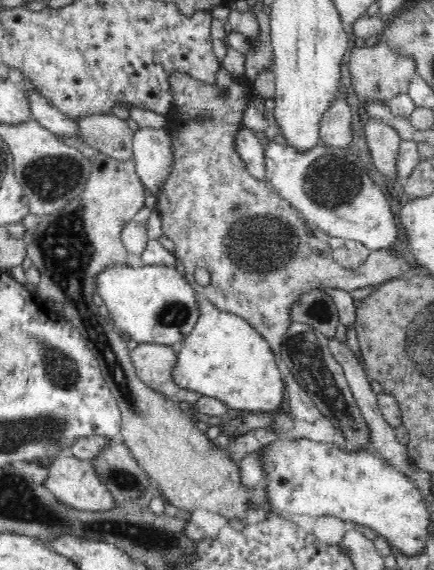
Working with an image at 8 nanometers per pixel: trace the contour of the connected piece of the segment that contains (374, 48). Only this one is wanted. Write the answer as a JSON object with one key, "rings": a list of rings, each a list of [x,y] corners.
{"rings":[[[384,42],[362,45],[350,53],[348,64],[352,78],[353,91],[359,96],[364,105],[367,99],[389,102],[395,95],[407,93],[410,81],[417,71],[414,67],[414,58],[399,57]]]}

